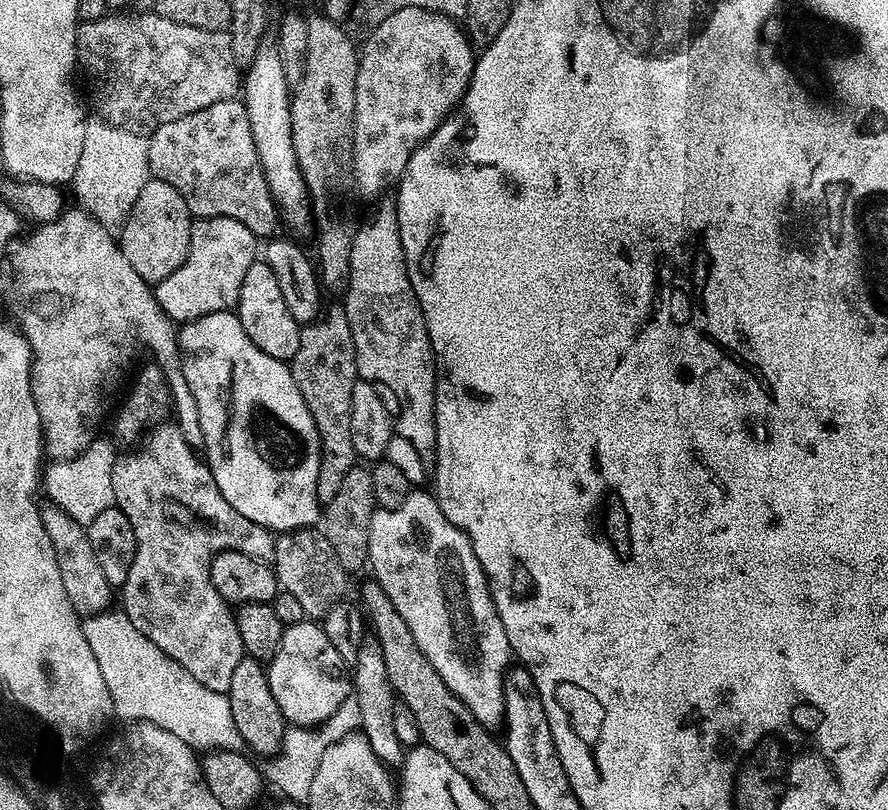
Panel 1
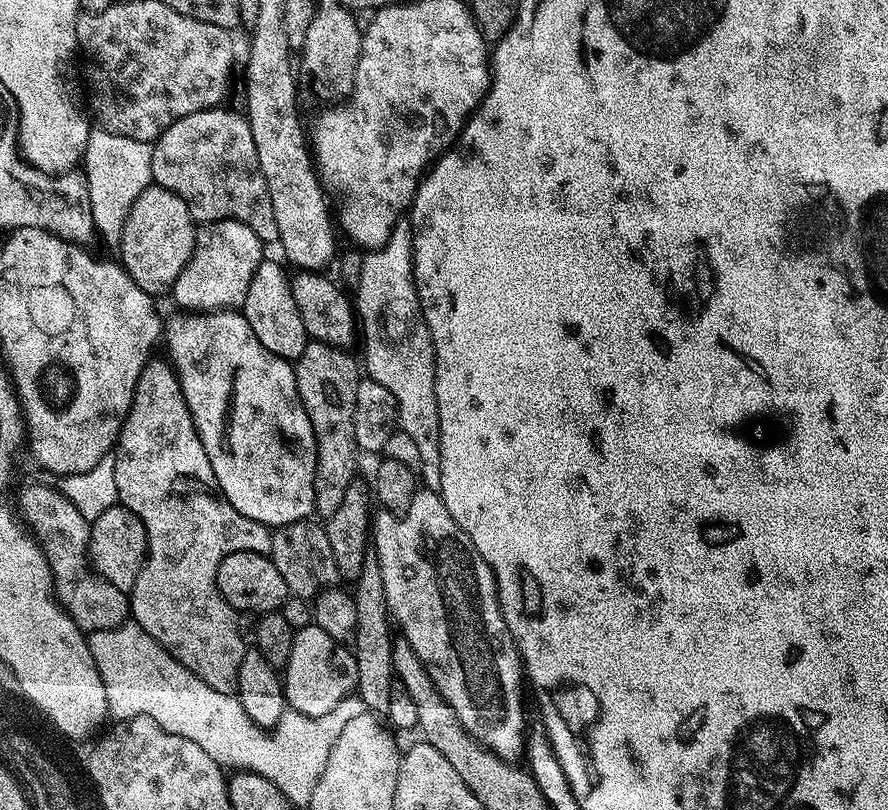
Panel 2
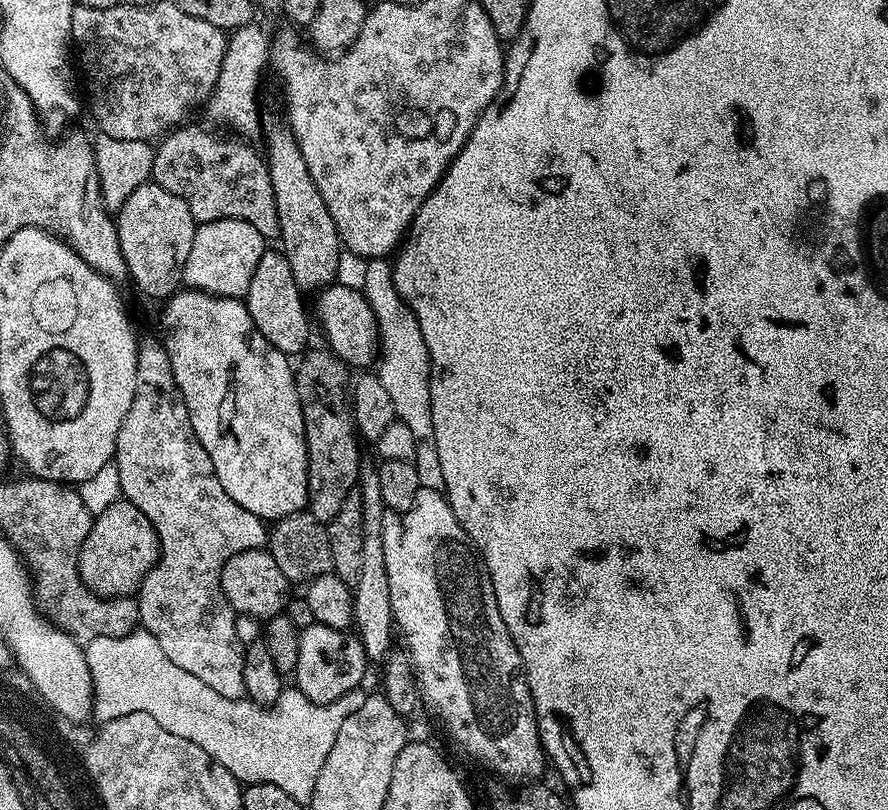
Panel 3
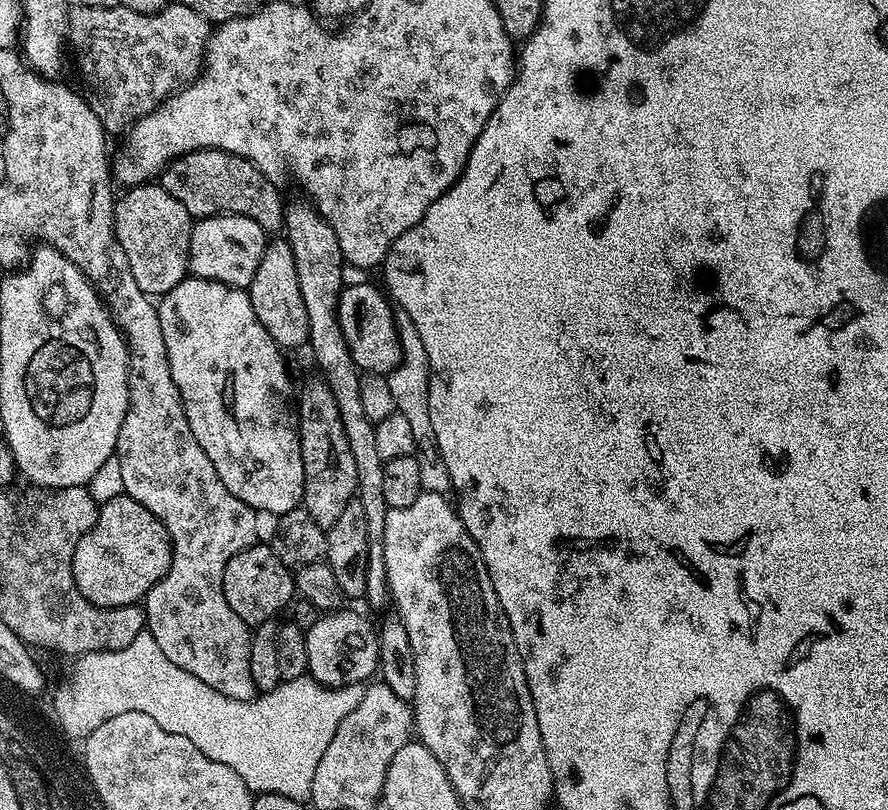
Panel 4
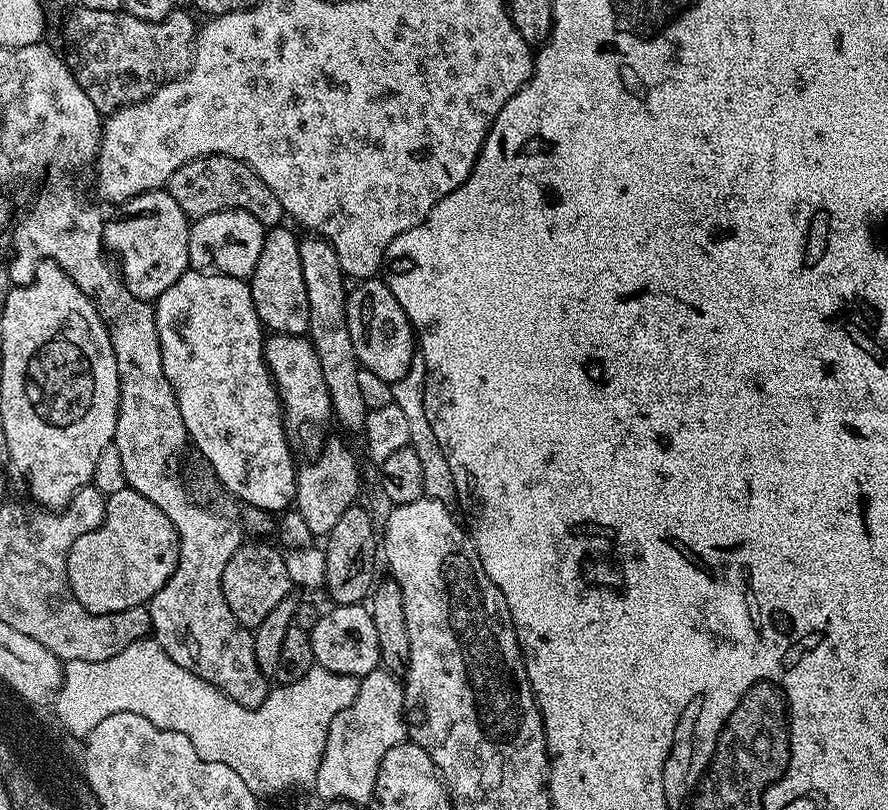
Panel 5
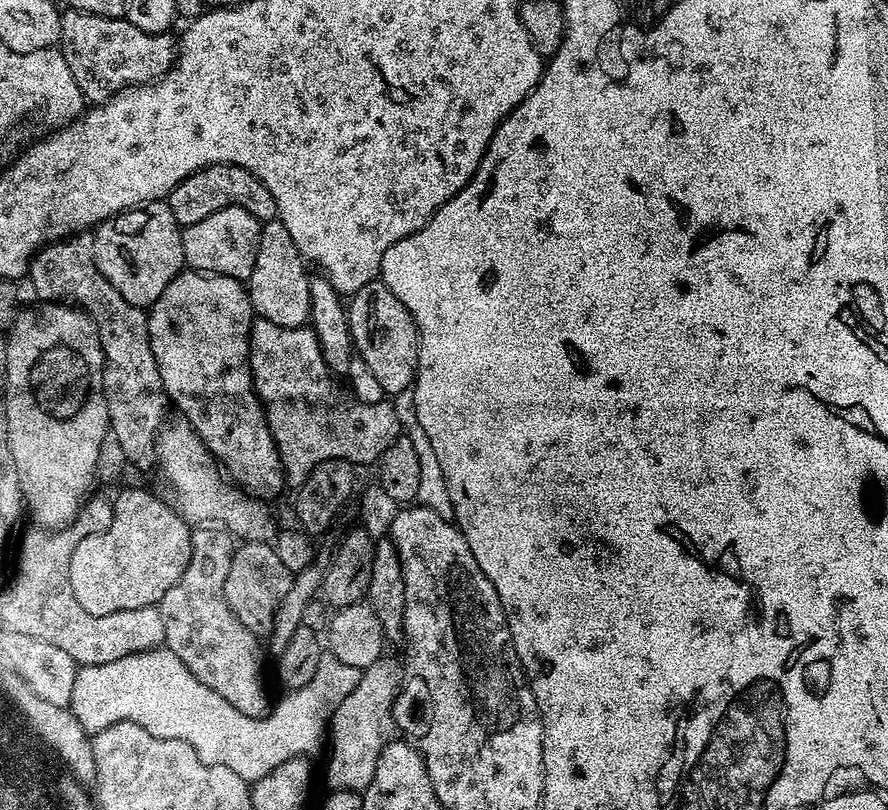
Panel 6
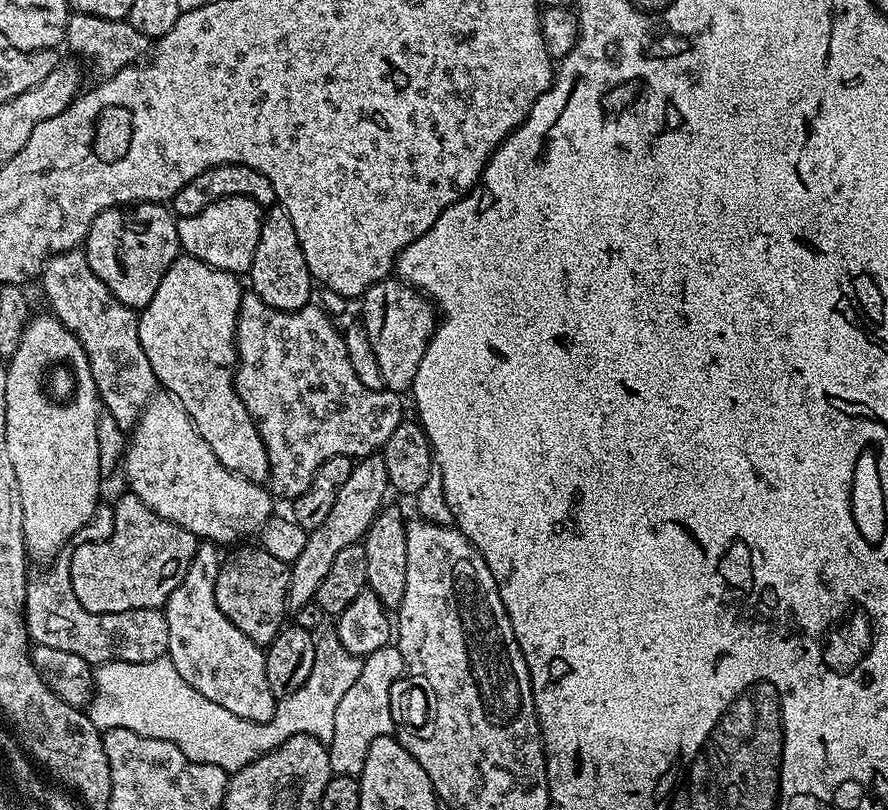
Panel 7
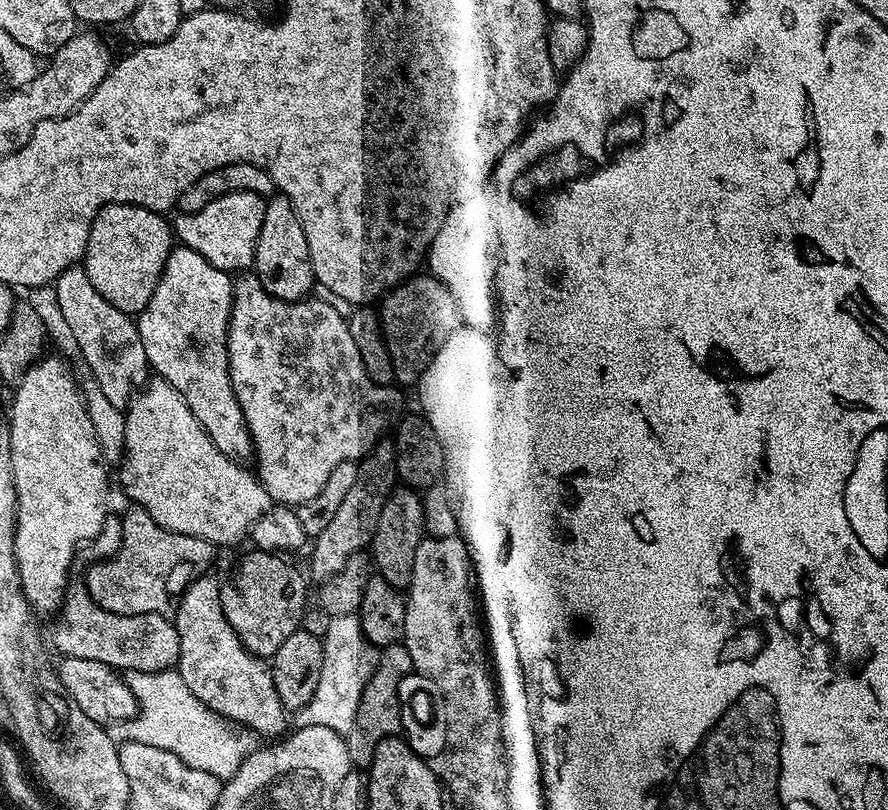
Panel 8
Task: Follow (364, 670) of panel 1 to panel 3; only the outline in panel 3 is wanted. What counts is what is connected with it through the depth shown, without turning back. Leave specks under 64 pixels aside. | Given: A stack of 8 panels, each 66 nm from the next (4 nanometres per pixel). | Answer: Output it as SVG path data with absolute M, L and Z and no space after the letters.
M368 462L361 463L358 491L362 498L362 570L358 582L352 588L352 619L354 621L355 635L359 636L362 646L366 650L369 661L383 661L385 654L391 652L394 647L394 621L392 619L392 607L390 606L390 577L386 575L386 554L382 550L382 526L384 525L384 513L386 511L382 502L382 489L378 486L377 465Z

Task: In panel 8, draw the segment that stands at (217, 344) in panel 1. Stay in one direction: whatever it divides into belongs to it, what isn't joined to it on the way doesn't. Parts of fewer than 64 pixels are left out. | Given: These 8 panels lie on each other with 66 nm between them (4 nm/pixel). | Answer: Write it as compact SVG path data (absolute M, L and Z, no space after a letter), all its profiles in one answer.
M183 246L173 247L152 297L138 313L138 327L149 369L181 395L222 454L242 458L249 455L251 441L228 378L226 325L234 287L228 276L225 269L206 262L202 254Z

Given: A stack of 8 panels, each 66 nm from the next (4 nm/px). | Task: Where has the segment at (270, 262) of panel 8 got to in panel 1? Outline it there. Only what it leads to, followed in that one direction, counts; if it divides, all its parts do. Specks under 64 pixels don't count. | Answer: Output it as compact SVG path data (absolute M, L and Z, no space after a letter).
M257 258L246 272L234 311L242 322L242 330L250 334L250 342L254 342L258 350L285 362L291 362L296 357L302 325L296 321L294 314L290 314L286 298L282 298L282 289L278 287L278 278L274 278L274 270L270 270L263 259Z

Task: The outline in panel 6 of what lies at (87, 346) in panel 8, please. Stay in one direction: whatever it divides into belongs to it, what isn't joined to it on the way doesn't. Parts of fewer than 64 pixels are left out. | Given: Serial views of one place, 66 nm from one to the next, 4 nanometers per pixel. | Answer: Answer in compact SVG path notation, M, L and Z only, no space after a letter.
M73 234L45 244L30 261L31 276L47 301L71 302L92 320L104 355L104 397L110 435L118 438L129 465L151 469L157 436L166 424L164 407L169 407L170 401L162 386L162 374L158 374L158 362L154 362L154 350L150 350L148 312L126 302L106 282L92 257L92 237L88 234Z

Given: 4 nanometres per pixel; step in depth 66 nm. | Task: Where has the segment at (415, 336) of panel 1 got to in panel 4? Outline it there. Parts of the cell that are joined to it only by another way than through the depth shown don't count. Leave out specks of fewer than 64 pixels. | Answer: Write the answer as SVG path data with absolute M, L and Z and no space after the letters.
M402 311L396 312L396 329L400 335L400 361L393 372L388 373L386 379L390 390L394 393L396 411L401 412L410 422L410 431L414 433L418 462L418 474L422 478L421 489L433 492L439 496L448 496L452 492L452 479L446 470L446 462L442 462L440 452L436 448L434 425L430 423L430 398L428 397L428 379L430 366L426 346L422 346L422 338L418 338L418 330L414 330L414 322Z

